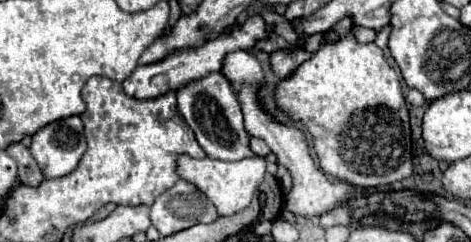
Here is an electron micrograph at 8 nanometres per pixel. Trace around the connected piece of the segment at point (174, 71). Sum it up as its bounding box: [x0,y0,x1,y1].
[123,16,271,98]

